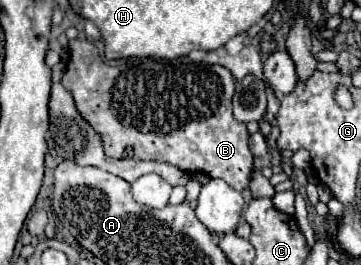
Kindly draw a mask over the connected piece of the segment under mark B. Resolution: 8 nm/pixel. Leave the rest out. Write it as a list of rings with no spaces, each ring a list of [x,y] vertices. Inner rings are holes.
[[[87,39],[69,41],[71,61],[61,79],[61,85],[73,95],[75,107],[81,117],[103,139],[107,157],[113,159],[139,159],[139,161],[165,161],[185,173],[205,173],[227,181],[233,189],[243,191],[249,187],[253,173],[253,155],[249,151],[249,133],[243,123],[235,121],[231,113],[231,97],[235,93],[235,79],[231,71],[221,65],[197,65],[161,59],[127,59],[123,65],[105,65]]]

